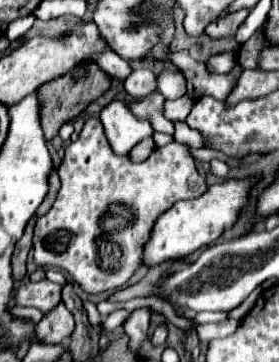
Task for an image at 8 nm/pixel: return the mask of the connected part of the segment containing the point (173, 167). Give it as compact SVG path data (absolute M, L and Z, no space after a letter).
M90 117L86 123L84 123L84 129L80 133L80 137L70 143L66 147L66 155L64 155L64 161L58 169L58 175L60 175L60 181L62 181L62 187L58 191L58 197L54 201L54 207L36 221L36 227L34 227L34 261L38 267L60 267L64 269L66 273L72 275L72 279L90 295L98 295L98 293L104 293L104 291L112 291L112 289L120 289L122 285L126 285L126 281L144 265L142 261L142 253L144 253L144 245L148 243L150 239L150 233L154 229L154 223L156 219L168 211L176 201L182 201L182 199L194 199L194 197L200 197L204 191L206 191L206 181L198 175L196 171L196 165L194 165L194 159L188 155L188 149L190 147L184 147L184 145L178 145L178 143L172 143L172 145L164 145L164 147L158 147L152 151L152 155L144 161L144 163L132 163L126 157L118 157L118 155L112 155L110 147L108 147L108 141L104 139L104 129L100 127L100 119L98 117Z

